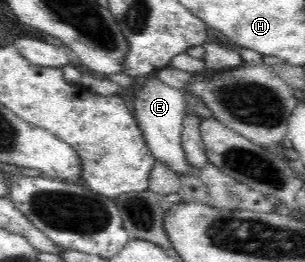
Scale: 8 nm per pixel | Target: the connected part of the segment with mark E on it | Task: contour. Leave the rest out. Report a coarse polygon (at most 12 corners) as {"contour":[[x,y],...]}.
{"contour":[[152,77],[133,98],[156,161],[193,174],[182,148],[184,94]]}

